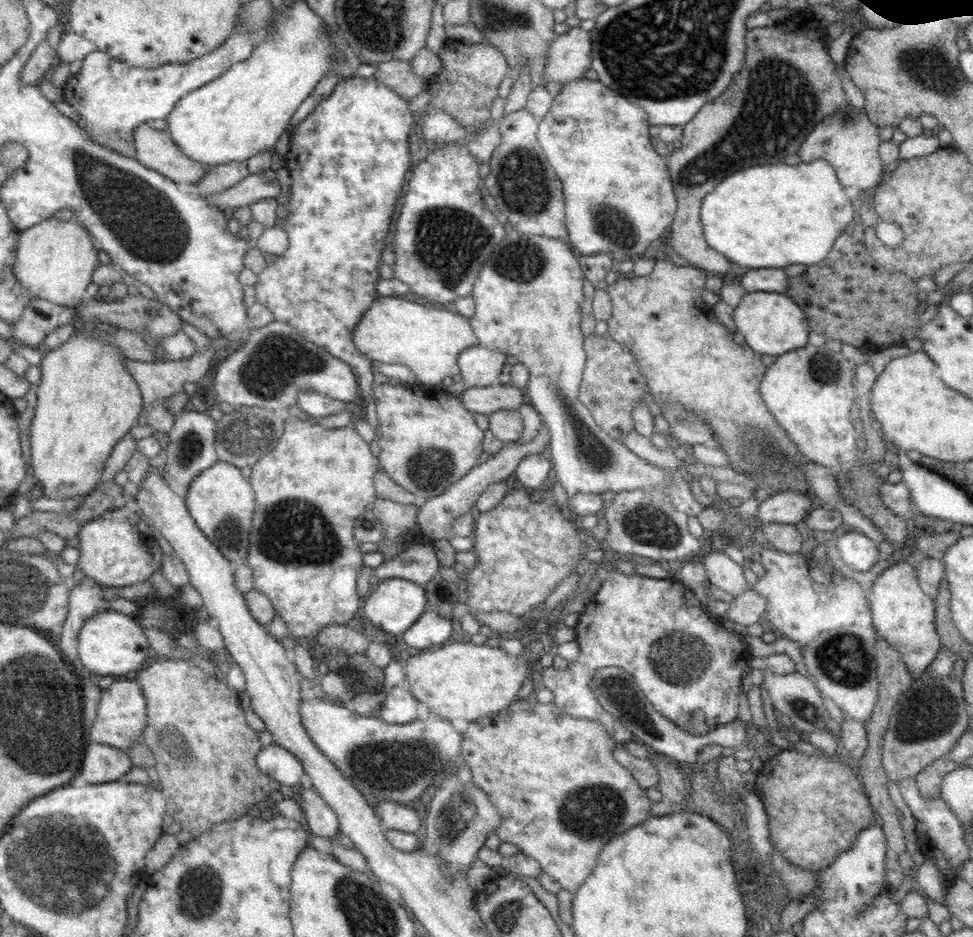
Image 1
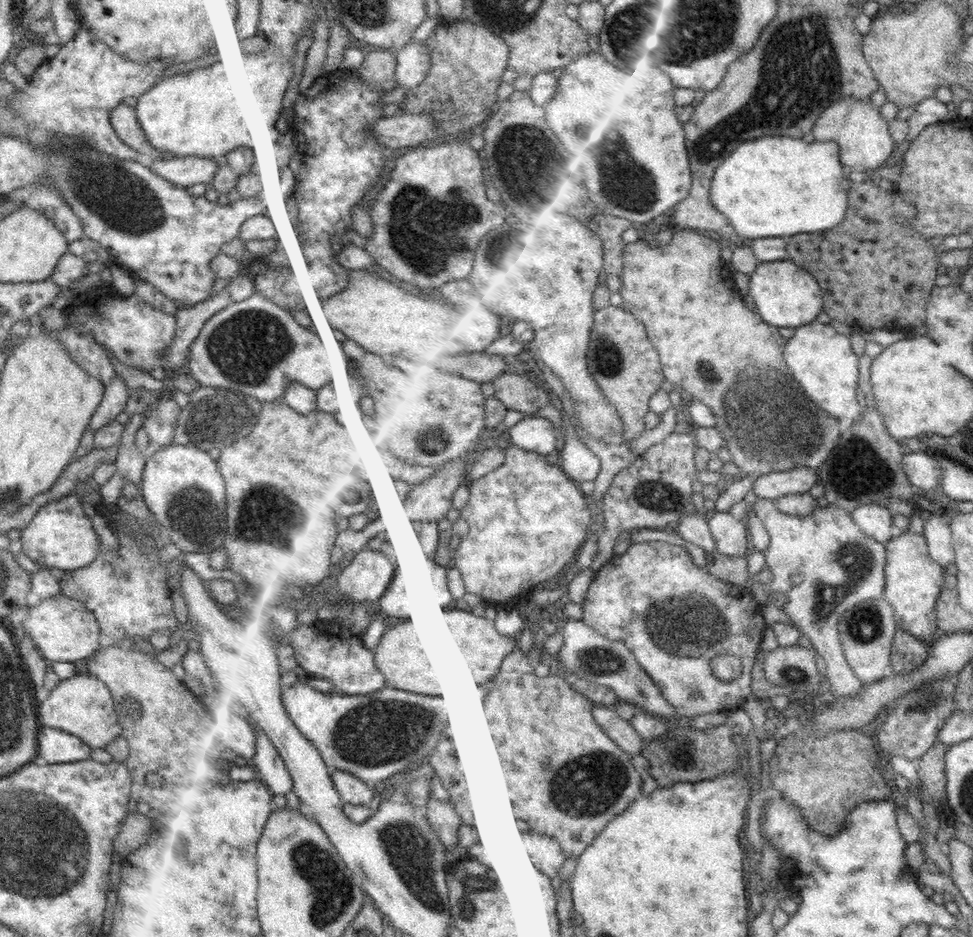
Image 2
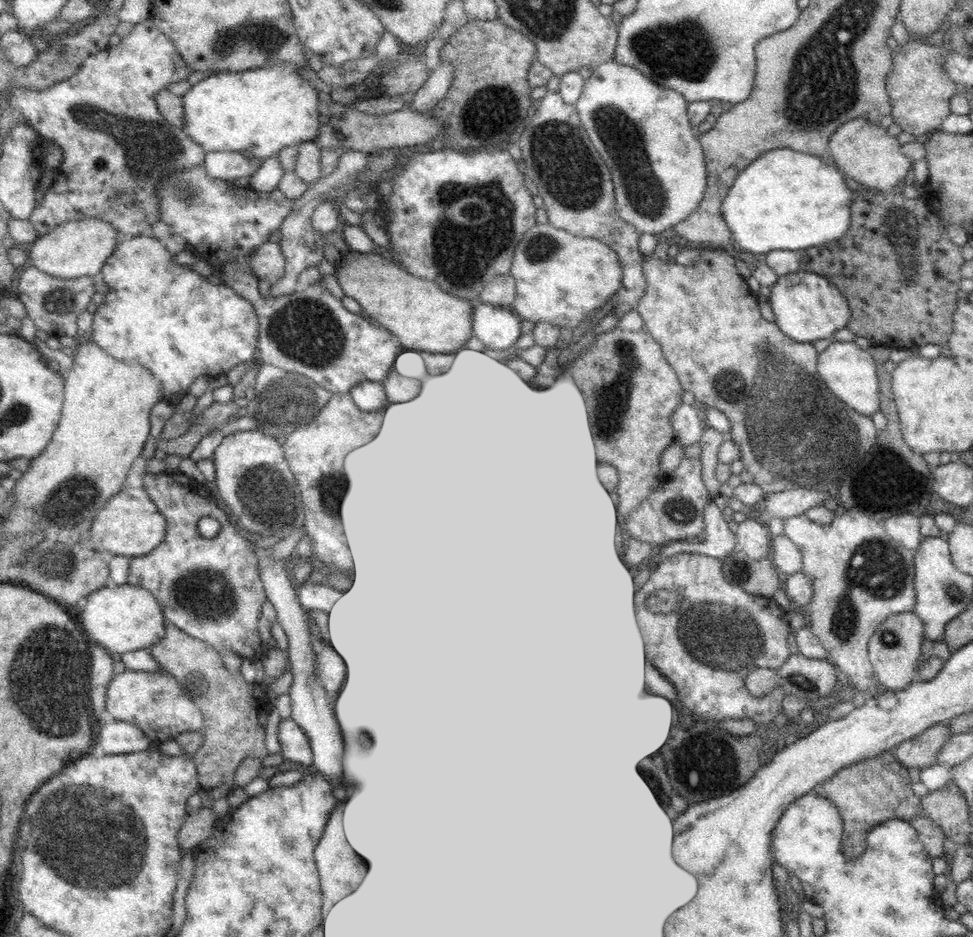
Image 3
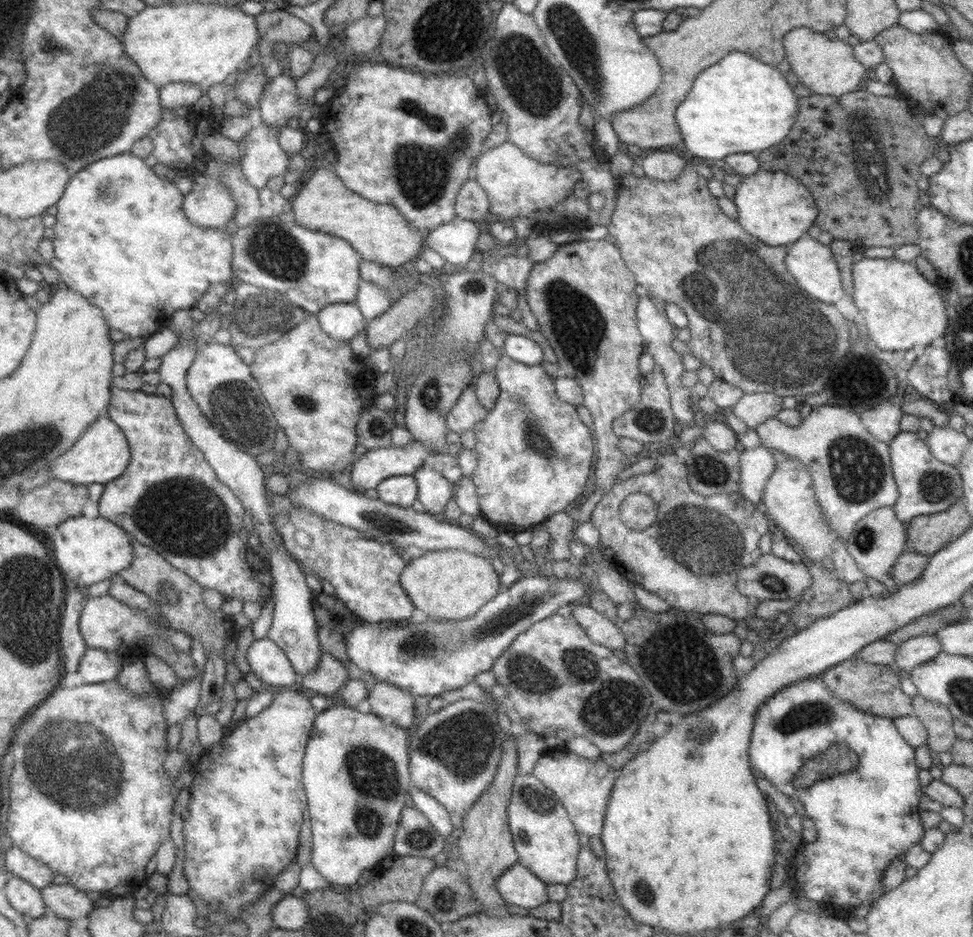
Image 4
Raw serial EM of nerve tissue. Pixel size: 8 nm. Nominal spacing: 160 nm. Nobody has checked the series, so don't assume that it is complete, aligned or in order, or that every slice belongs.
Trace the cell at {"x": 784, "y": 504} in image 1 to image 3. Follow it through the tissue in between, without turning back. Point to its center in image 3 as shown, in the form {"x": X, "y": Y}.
{"x": 786, "y": 505}

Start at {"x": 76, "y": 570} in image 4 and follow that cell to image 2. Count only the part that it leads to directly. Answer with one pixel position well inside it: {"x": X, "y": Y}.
{"x": 65, "y": 631}

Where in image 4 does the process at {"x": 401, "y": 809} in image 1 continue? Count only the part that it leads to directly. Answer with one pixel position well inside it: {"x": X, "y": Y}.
{"x": 389, "y": 702}

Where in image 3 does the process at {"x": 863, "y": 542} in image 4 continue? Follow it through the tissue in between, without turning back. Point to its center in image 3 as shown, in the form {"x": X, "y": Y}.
{"x": 894, "y": 650}

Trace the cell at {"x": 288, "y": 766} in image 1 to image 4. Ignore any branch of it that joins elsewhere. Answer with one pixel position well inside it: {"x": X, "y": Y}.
{"x": 269, "y": 662}

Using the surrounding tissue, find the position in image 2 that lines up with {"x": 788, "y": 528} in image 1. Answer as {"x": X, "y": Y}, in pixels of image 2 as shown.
{"x": 799, "y": 499}

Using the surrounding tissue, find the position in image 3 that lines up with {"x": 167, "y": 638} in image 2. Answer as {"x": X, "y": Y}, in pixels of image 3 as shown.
{"x": 241, "y": 625}

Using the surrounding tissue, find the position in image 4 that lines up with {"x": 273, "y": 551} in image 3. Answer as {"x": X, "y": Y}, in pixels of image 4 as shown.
{"x": 249, "y": 472}

